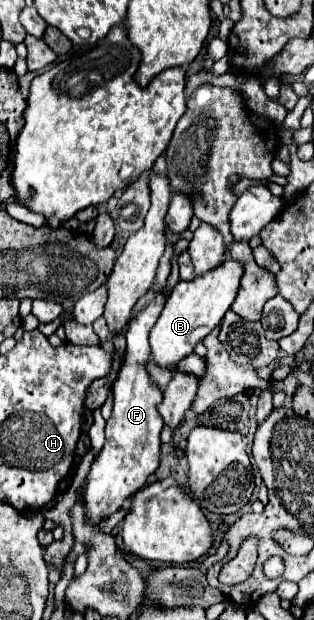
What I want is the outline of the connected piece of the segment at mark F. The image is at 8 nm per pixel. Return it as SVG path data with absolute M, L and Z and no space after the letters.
M160 292L148 308L130 320L130 328L126 332L128 348L114 382L114 410L106 422L106 442L100 454L94 458L82 490L82 506L90 524L100 524L104 518L120 510L126 498L146 484L148 476L158 468L160 462L160 432L164 428L164 420L158 416L158 404L162 402L162 392L150 380L146 362L150 358L148 332L156 324L162 306L164 296Z

